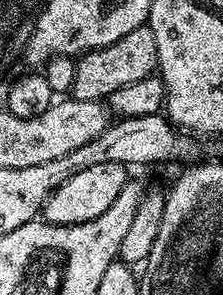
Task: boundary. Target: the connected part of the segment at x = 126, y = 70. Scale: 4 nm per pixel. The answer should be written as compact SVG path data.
M145 24L129 31L117 43L109 43L104 49L94 49L82 54L75 62L75 87L73 97L76 101L103 101L120 87L129 87L137 79L145 79L156 72L157 43L153 39L150 25Z

